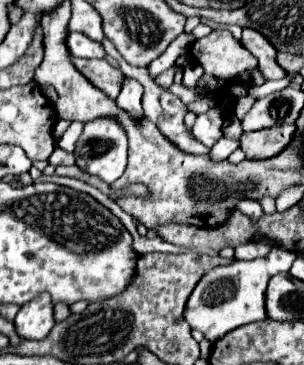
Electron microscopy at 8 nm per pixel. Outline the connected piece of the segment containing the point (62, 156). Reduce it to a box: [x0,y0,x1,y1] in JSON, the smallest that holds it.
[50,148,76,166]

